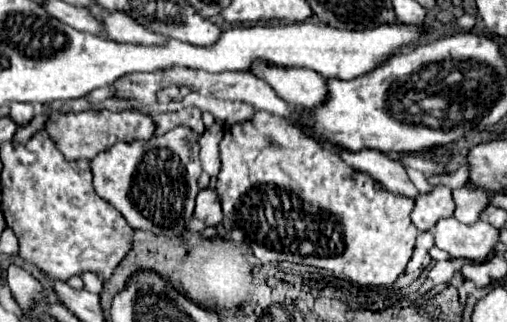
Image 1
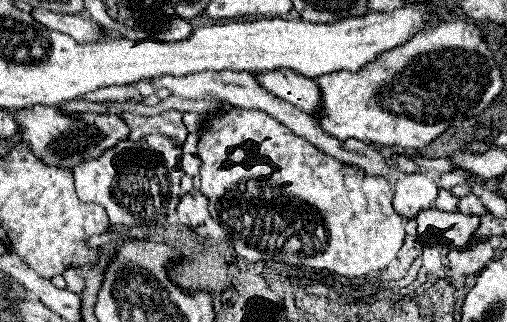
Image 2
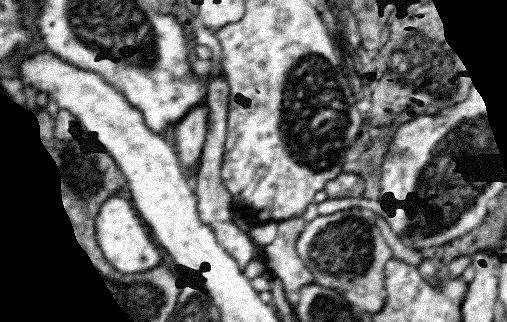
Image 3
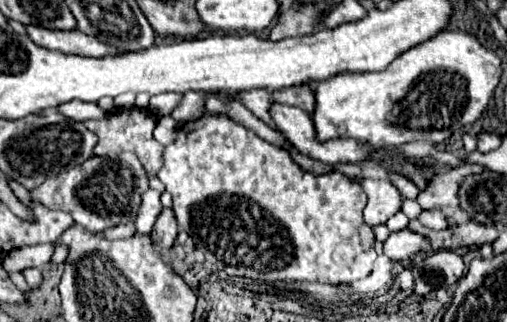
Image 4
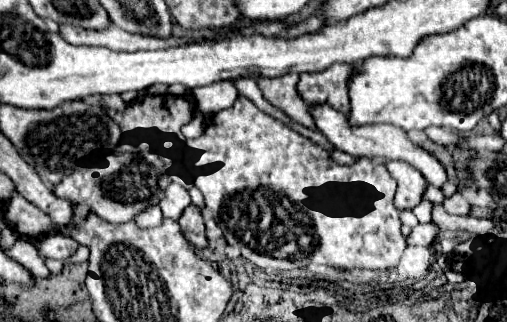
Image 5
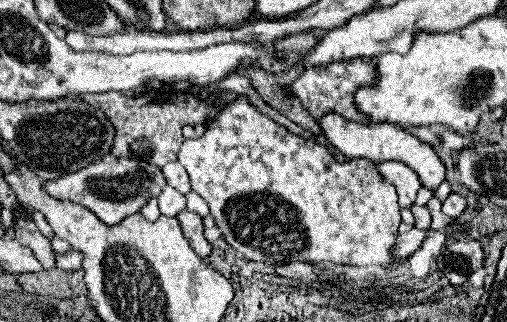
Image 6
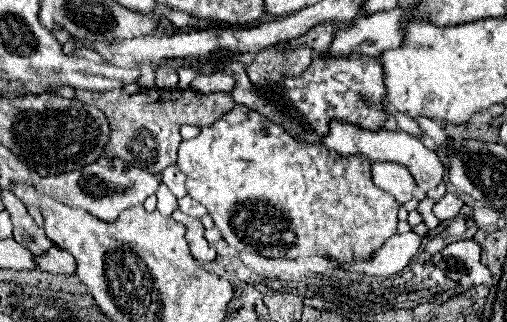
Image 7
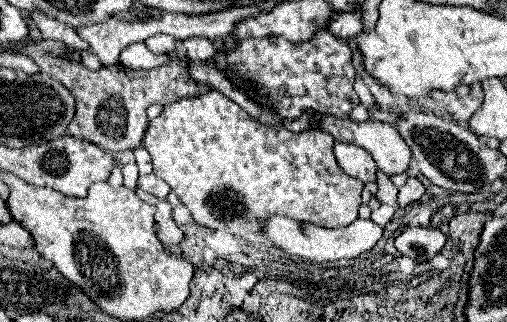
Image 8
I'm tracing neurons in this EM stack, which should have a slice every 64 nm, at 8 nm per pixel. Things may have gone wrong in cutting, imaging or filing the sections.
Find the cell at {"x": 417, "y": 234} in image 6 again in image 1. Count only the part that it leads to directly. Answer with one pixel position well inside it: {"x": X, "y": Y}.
{"x": 473, "y": 243}

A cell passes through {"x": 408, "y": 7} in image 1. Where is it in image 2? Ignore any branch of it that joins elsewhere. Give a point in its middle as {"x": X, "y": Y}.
{"x": 380, "y": 0}

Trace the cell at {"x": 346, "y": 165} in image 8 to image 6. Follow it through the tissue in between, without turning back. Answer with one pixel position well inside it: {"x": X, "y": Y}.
{"x": 400, "y": 176}

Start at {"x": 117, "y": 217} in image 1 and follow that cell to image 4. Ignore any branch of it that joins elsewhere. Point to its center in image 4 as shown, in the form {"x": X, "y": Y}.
{"x": 0, "y": 231}

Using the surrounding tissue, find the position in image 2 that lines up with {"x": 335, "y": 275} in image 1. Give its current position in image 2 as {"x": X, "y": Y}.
{"x": 323, "y": 269}

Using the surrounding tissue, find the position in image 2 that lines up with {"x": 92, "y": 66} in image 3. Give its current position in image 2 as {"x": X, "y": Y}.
{"x": 420, "y": 50}

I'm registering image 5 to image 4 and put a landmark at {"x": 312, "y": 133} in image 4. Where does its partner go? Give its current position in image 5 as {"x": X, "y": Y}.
{"x": 339, "y": 121}

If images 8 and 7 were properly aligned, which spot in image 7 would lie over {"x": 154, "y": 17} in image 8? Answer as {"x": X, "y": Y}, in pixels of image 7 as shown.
{"x": 183, "y": 38}

